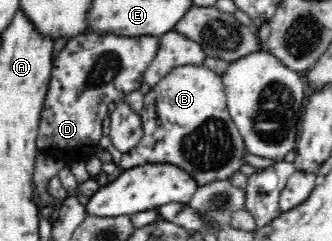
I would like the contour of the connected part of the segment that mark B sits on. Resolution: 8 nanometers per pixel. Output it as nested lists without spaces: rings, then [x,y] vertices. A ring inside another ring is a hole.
[[[203,65],[175,67],[144,95],[144,106],[140,113],[144,135],[136,147],[122,153],[121,167],[128,170],[143,163],[172,163],[189,173],[199,186],[215,179],[229,179],[229,175],[245,163],[243,153],[246,146],[227,111],[225,101],[226,92],[221,76]]]

